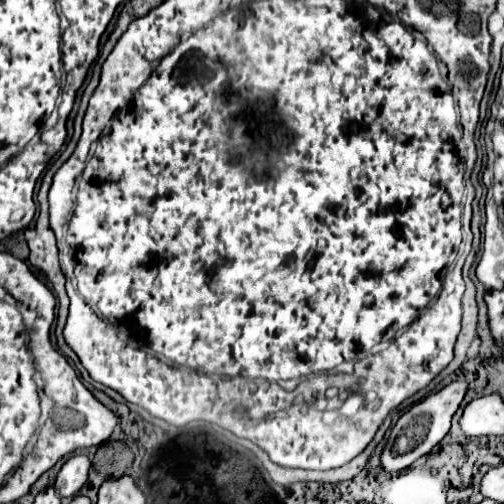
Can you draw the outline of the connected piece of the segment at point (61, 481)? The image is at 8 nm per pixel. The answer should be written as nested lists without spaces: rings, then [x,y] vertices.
[[[73,454],[71,458],[67,458],[55,480],[55,490],[59,492],[59,496],[65,496],[65,498],[77,496],[81,486],[87,482],[89,468],[91,468],[91,462],[85,454]]]

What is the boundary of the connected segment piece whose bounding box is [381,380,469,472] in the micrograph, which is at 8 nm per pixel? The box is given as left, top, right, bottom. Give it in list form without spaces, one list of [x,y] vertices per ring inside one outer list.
[[[453,380],[451,384],[443,386],[441,390],[433,392],[431,396],[417,402],[411,410],[407,410],[399,418],[399,422],[393,426],[393,430],[389,432],[387,446],[385,446],[383,454],[381,454],[383,468],[387,472],[397,472],[397,470],[403,470],[403,468],[411,466],[417,458],[429,454],[431,448],[435,444],[439,444],[443,440],[443,436],[449,432],[451,416],[457,412],[459,404],[463,402],[463,398],[467,394],[467,388],[469,388],[469,384],[465,380]]]

